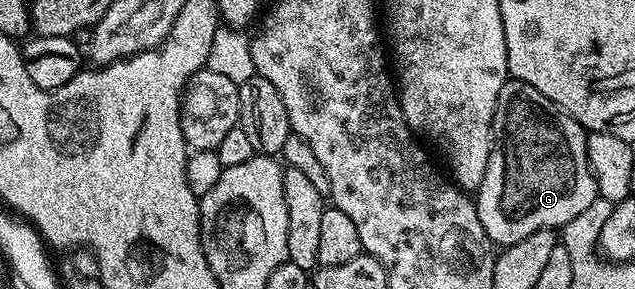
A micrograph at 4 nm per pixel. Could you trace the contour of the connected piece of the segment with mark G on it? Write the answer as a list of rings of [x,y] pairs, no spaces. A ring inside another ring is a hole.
[[[510,78],[504,88],[500,88],[494,109],[488,168],[476,191],[480,224],[484,224],[484,232],[495,247],[520,244],[520,240],[524,240],[524,236],[532,236],[532,232],[564,227],[600,197],[594,174],[590,171],[587,137],[588,131],[575,118],[552,104],[544,92],[536,92],[532,84],[524,84],[524,80],[519,78]]]

